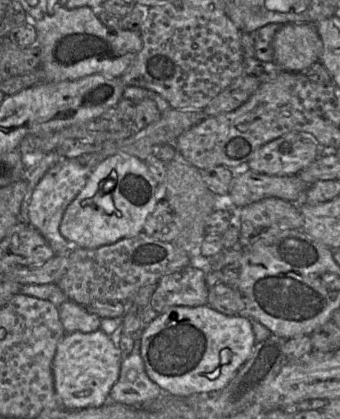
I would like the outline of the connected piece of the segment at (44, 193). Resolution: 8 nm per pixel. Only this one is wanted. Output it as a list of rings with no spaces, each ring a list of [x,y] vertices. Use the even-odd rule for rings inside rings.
[[[61,159],[47,171],[32,192],[27,206],[27,223],[42,234],[56,255],[68,255],[77,248],[75,243],[68,244],[61,235],[60,223],[67,207],[85,186],[90,171],[78,159]]]

